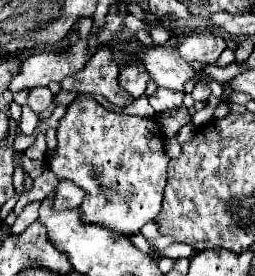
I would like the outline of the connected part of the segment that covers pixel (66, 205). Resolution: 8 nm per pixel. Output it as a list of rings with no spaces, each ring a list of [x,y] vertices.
[[[67,179],[59,181],[55,193],[57,193],[55,209],[75,209],[85,199],[85,191],[79,185],[75,185],[73,181],[67,181]]]

